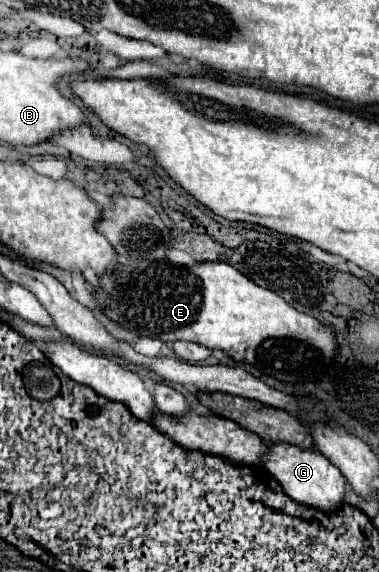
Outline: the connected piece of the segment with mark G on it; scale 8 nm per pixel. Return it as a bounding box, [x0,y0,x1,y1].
[264,444,346,512]

